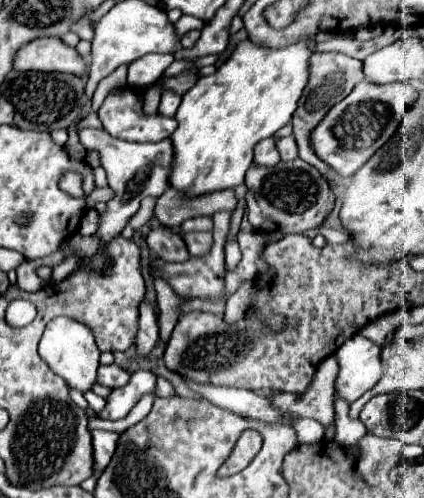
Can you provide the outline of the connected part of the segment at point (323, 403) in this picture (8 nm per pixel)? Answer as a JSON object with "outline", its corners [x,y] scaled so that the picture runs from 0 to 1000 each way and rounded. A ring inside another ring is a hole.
{"outline":[[[776,715],[752,731],[743,747],[743,763],[719,791],[672,791],[653,787],[630,795],[649,819],[658,819],[672,835],[686,839],[743,839],[767,859],[788,845],[788,767],[800,747],[800,731],[790,715]]]}

